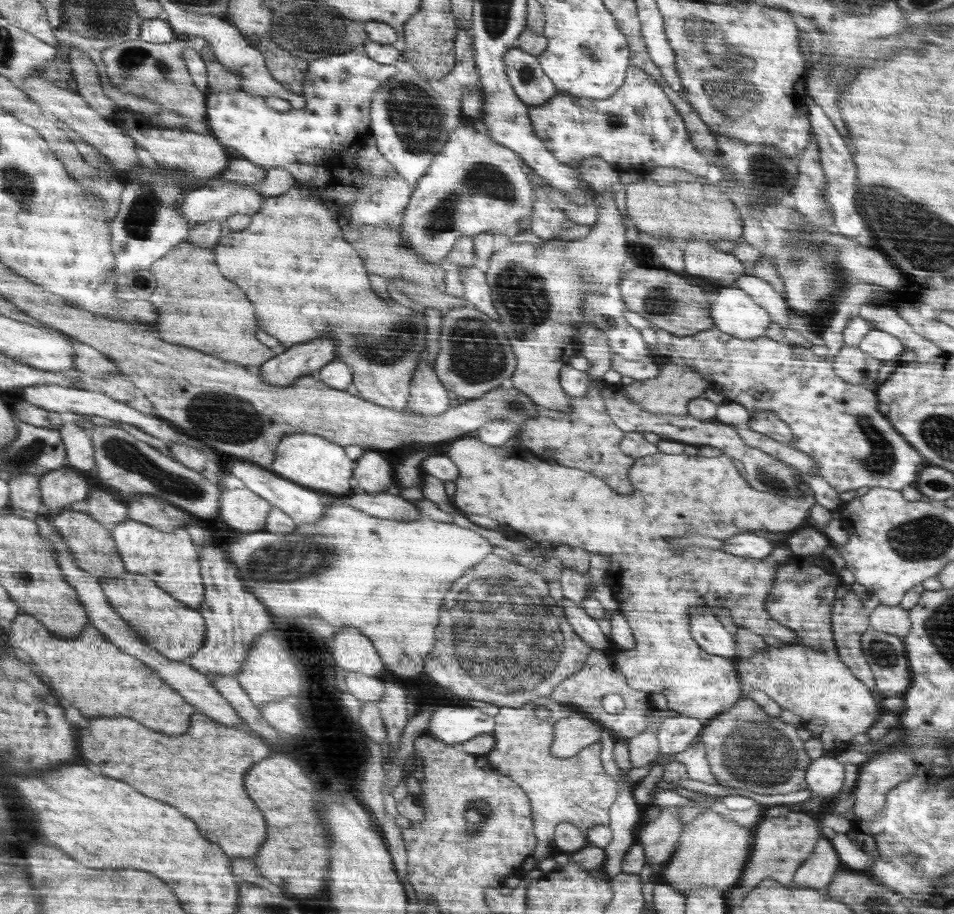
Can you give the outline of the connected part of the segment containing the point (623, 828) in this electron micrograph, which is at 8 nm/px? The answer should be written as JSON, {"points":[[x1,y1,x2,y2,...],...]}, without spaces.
{"points":[[623,773,623,779,619,782,619,796,611,806,610,823,607,825,612,832,612,841,606,847,607,859,603,868,606,878,612,879,621,873,622,859,636,844,634,828,640,820,642,807,633,797,633,787,627,782,628,774]]}

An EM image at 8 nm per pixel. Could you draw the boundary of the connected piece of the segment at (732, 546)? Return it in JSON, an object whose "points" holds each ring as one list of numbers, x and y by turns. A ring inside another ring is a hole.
{"points":[[764,532,740,533,724,539,724,544,719,547,720,552,732,556,762,559,780,547,775,541,769,541]]}

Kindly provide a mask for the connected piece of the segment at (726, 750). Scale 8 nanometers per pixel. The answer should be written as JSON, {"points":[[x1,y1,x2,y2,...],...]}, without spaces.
{"points":[[743,696,738,703,734,704,730,710,720,713,718,716,711,718,709,721,705,722,704,728,701,730,701,741,704,743,706,751,706,760,711,766,712,774,717,778,722,786,728,788,734,788,738,792,743,792,744,795,748,795,750,792,756,794,788,794,790,792,798,792,798,790,806,790,806,782,804,782,804,770,808,768,810,764,810,758,804,754,804,742,798,738,798,732,796,732,796,727,794,725,788,726,788,724,782,724,778,717,772,718,758,702,751,699,748,696]]}

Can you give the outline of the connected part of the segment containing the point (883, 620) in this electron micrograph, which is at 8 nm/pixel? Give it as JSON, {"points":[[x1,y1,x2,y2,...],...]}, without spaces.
{"points":[[880,603,870,613,870,626,872,629,903,637,911,627,908,610,900,605,888,606]]}

